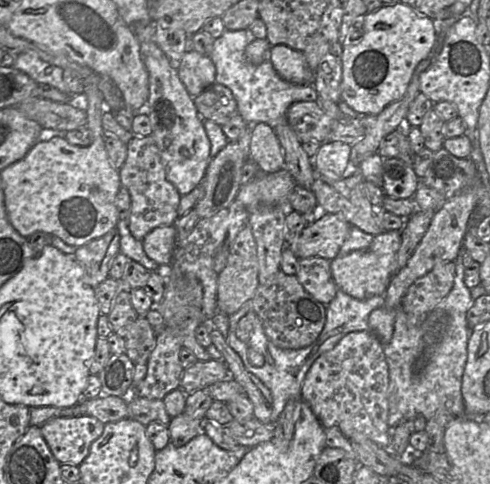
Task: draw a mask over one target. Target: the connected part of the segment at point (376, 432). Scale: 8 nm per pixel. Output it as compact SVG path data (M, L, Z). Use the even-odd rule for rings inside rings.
M350 332L311 365L301 398L324 428L338 428L350 441L372 440L380 447L388 447L391 442L387 423L388 386L383 344L372 332Z

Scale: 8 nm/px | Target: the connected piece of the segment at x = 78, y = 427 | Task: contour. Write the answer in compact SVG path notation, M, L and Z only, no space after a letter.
M93 416L55 417L45 422L41 431L56 460L79 466L104 425Z

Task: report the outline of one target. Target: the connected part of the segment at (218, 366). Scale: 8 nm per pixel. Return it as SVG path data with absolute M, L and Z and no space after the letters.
M197 360L195 363L184 369L180 388L186 394L190 394L196 390L203 389L228 378L232 377L230 376L228 366L223 360Z

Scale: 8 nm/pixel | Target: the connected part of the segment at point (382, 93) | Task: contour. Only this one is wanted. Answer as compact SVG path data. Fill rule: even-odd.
M403 4L383 5L364 15L362 36L355 45L343 47L341 99L364 115L377 115L405 95L417 65L436 50L438 24Z

